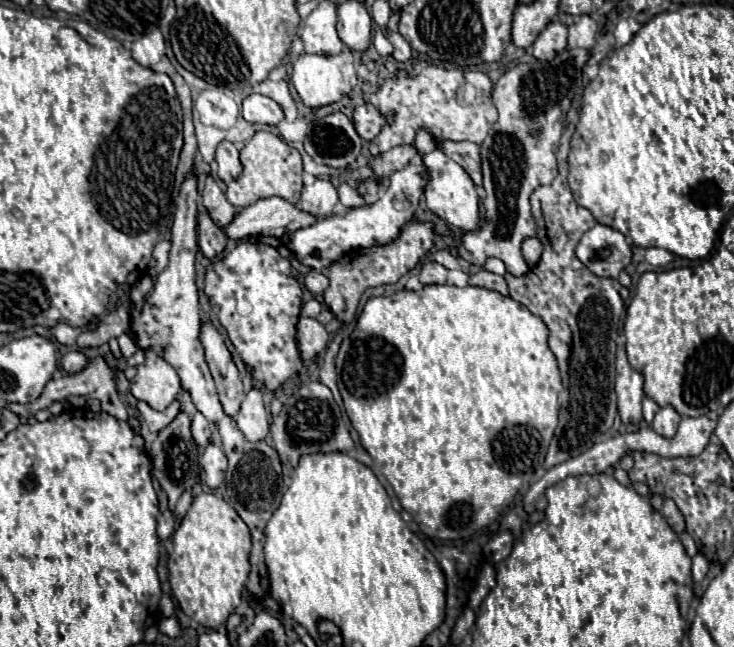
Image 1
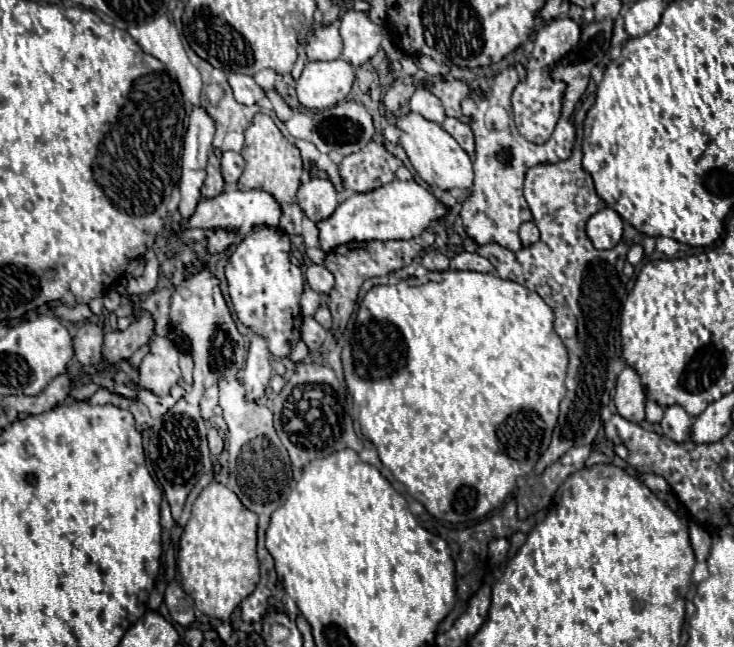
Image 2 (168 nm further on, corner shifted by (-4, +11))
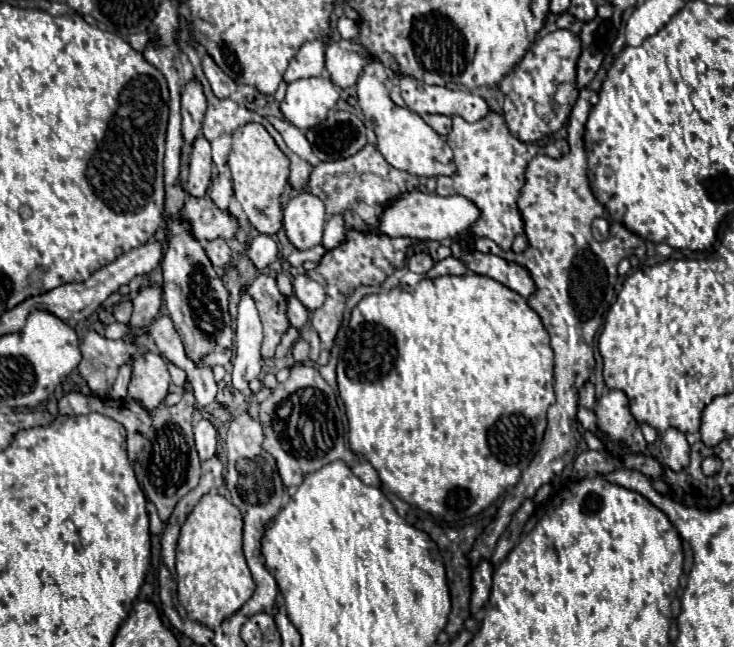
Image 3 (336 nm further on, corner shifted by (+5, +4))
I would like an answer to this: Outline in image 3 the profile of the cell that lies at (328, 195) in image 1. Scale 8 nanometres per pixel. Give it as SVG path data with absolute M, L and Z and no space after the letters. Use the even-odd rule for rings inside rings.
M302 192L288 200L284 208L284 230L296 248L306 250L320 244L324 224L326 210L320 198L310 192Z

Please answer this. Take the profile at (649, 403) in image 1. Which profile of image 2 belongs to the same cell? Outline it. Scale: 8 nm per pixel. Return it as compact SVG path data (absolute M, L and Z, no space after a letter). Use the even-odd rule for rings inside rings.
M647 401L647 421L655 425L655 423L661 423L661 419L663 419L663 409L657 403Z

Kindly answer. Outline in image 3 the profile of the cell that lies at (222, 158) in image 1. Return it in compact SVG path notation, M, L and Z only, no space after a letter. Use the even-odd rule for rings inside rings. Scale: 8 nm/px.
M218 174L218 176L212 180L210 198L212 198L212 202L214 202L218 208L228 210L228 204L230 204L230 198L232 198L232 180L230 180L226 174Z

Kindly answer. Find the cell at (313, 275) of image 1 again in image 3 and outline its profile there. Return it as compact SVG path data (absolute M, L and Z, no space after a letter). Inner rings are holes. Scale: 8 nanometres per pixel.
M300 274L292 280L294 286L294 296L312 312L316 308L320 308L326 300L326 292L322 288L322 284L318 284L316 280L308 278L306 274Z

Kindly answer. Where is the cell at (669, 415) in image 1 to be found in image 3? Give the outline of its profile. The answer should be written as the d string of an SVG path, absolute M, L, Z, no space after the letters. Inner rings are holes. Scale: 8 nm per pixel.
M676 428L664 430L660 434L660 454L662 462L668 468L672 468L674 472L682 470L690 460L690 446L686 442L686 436Z

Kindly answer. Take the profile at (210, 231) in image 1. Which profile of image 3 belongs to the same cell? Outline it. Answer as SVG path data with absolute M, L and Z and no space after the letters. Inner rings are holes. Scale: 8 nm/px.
M220 238L210 240L210 242L204 244L204 250L206 250L206 254L208 254L208 258L214 266L224 268L224 266L230 264L230 248L224 240L220 240Z

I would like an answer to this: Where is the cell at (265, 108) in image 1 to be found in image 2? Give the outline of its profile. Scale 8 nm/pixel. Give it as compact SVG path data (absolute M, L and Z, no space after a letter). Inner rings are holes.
M227 73L227 81L233 89L235 99L243 105L253 105L265 95L261 91L261 87L253 81L253 77L247 77L247 75L241 75L241 73Z

